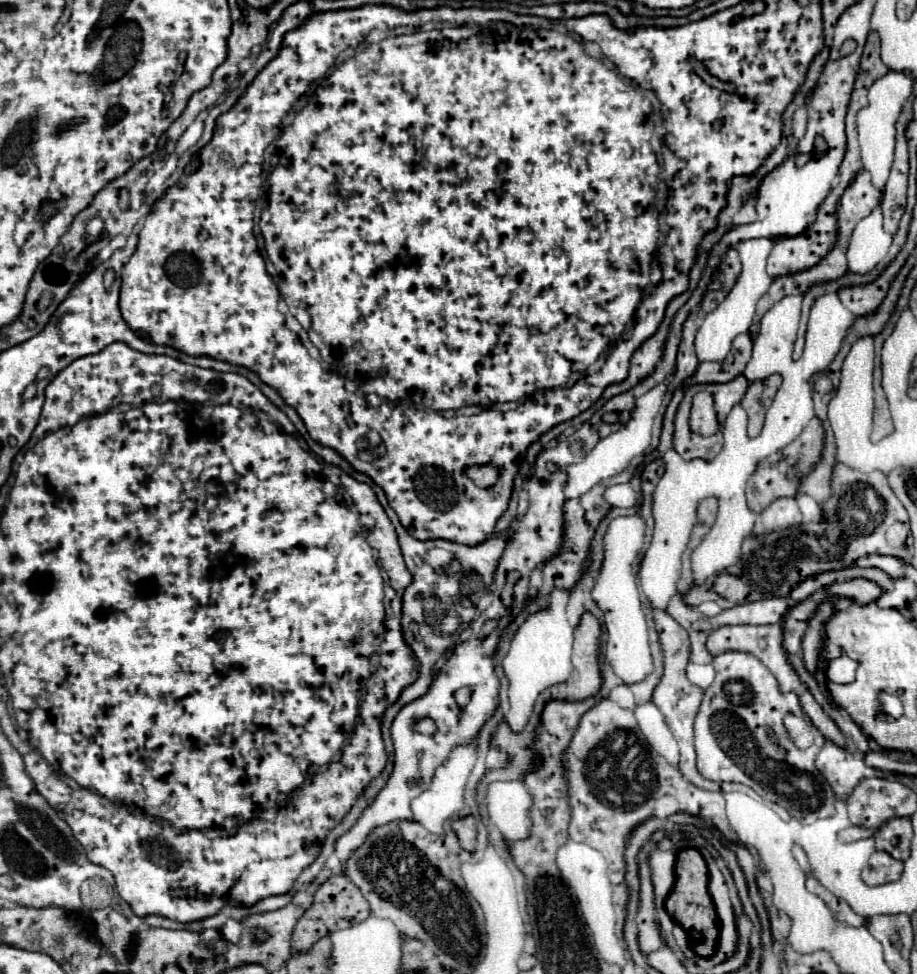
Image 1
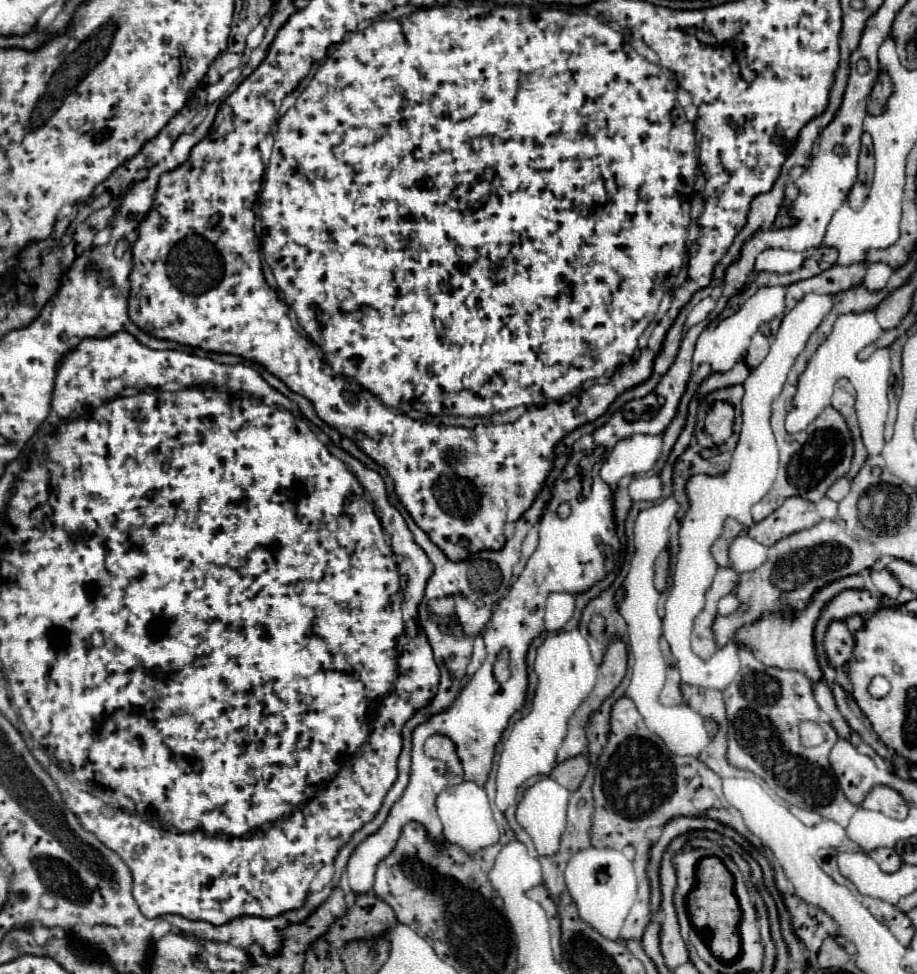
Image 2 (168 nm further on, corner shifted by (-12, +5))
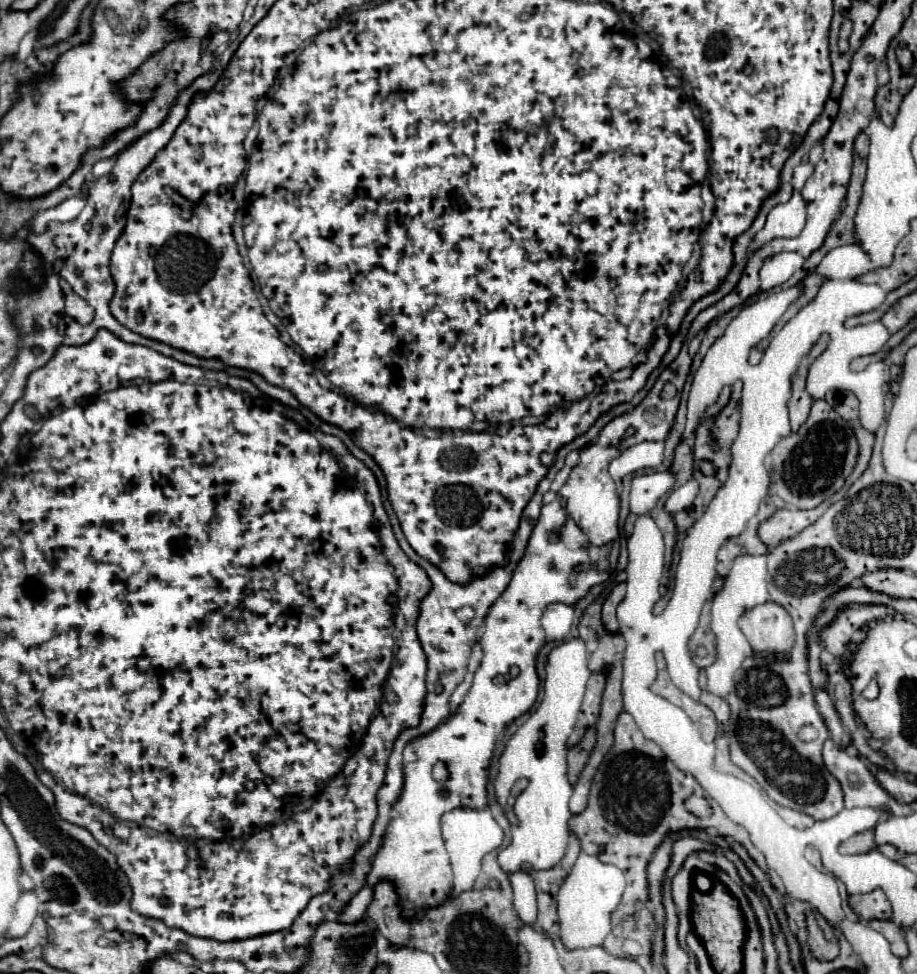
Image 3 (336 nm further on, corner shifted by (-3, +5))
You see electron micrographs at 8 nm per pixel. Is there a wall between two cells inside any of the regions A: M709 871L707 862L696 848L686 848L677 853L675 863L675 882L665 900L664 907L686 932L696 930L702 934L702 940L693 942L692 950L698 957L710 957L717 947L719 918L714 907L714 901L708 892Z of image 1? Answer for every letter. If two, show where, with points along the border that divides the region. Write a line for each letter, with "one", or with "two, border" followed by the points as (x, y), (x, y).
A: one

